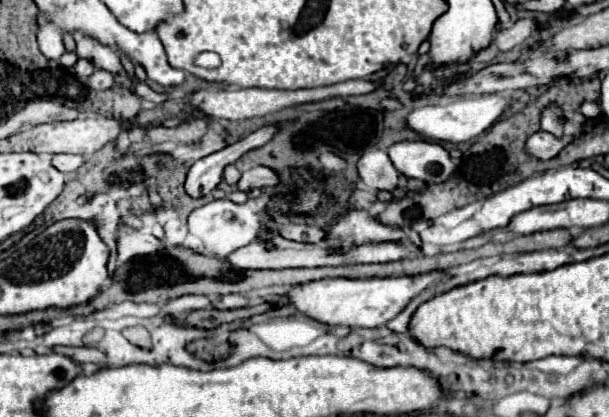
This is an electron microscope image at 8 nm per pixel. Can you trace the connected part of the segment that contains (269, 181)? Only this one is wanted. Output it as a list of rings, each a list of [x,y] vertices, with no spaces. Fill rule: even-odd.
[[[254,166],[246,172],[242,172],[238,184],[236,184],[236,190],[242,190],[242,192],[250,192],[252,188],[262,188],[262,186],[274,186],[278,184],[278,176],[266,168],[266,166]]]

